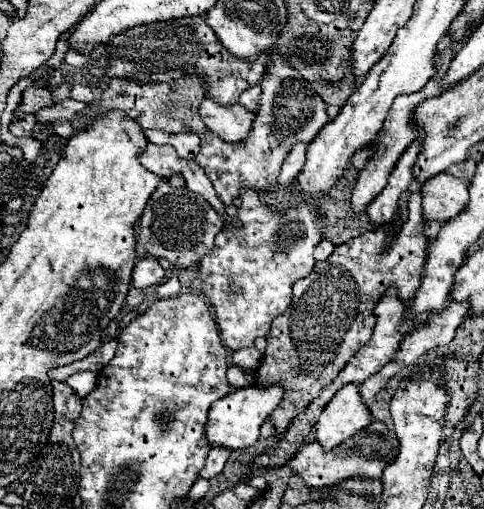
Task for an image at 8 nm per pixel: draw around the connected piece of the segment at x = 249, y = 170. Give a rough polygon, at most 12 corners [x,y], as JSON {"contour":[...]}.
{"contour":[[273,54],[249,138],[201,136],[199,166],[225,206],[269,190],[291,144],[329,122]]}

